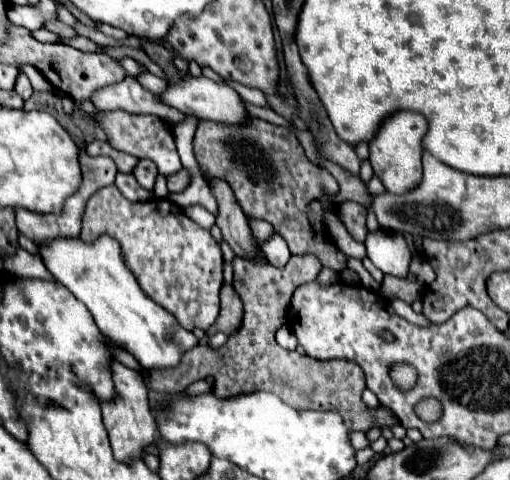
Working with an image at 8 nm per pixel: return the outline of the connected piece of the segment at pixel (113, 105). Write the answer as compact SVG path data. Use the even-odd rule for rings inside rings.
M125 76L115 86L105 86L93 94L93 104L99 110L127 110L131 114L157 114L171 124L181 124L187 114L179 112L177 108L159 100L157 94L149 92L139 84L135 76Z

